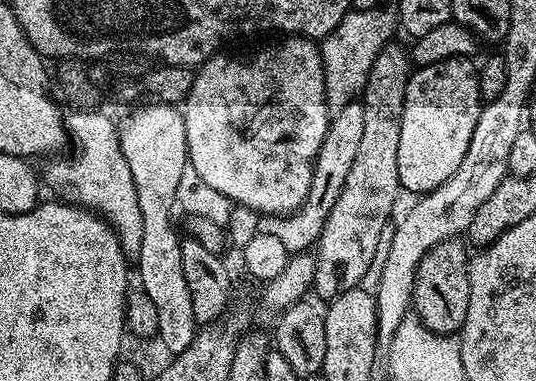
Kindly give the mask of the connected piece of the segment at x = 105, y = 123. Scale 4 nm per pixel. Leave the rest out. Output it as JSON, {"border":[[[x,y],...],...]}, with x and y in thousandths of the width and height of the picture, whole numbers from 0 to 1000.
{"border":[[[136,289],[131,291],[129,304],[119,307],[121,333],[125,339],[127,365],[132,370],[132,388],[136,378],[136,420],[106,420],[114,415],[99,415],[90,423],[91,433],[84,441],[84,462],[80,451],[80,472],[93,483],[99,493],[108,493],[116,504],[119,522],[129,530],[142,530],[146,538],[157,541],[183,562],[187,562],[196,580],[211,598],[213,614],[222,625],[222,646],[233,659],[235,675],[252,677],[259,667],[259,635],[267,635],[267,562],[259,556],[259,509],[252,509],[252,467],[244,467],[244,441],[237,436],[237,415],[229,415],[229,394],[226,375],[218,360],[220,328],[211,325],[211,315],[203,304],[194,304],[188,289]]]}

